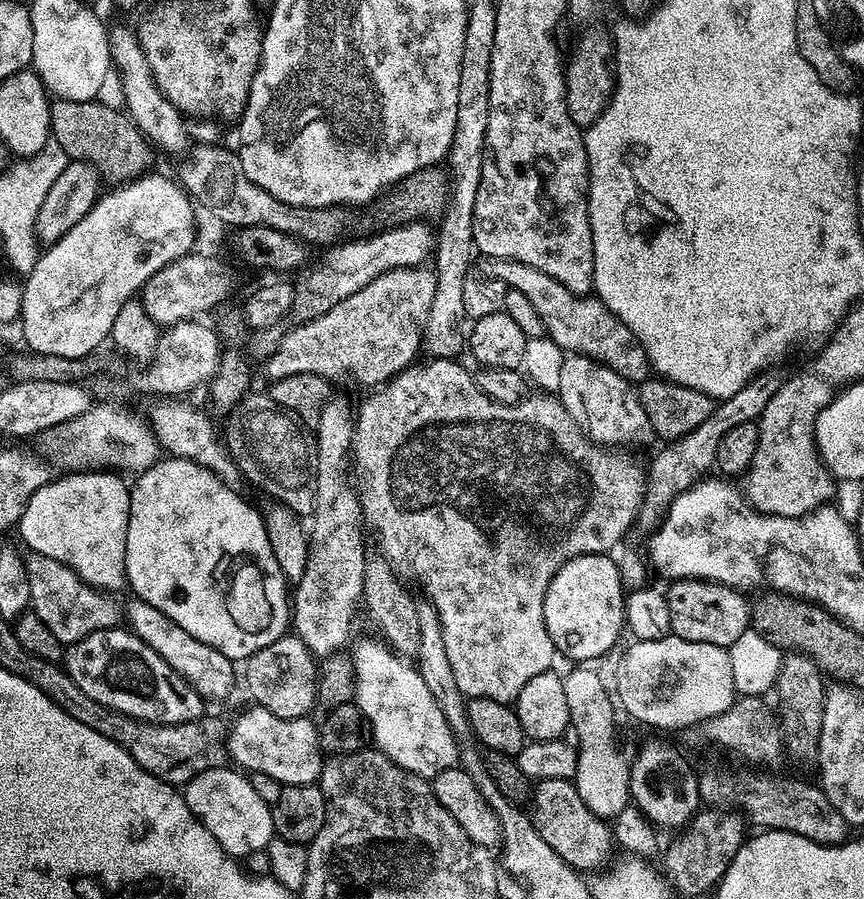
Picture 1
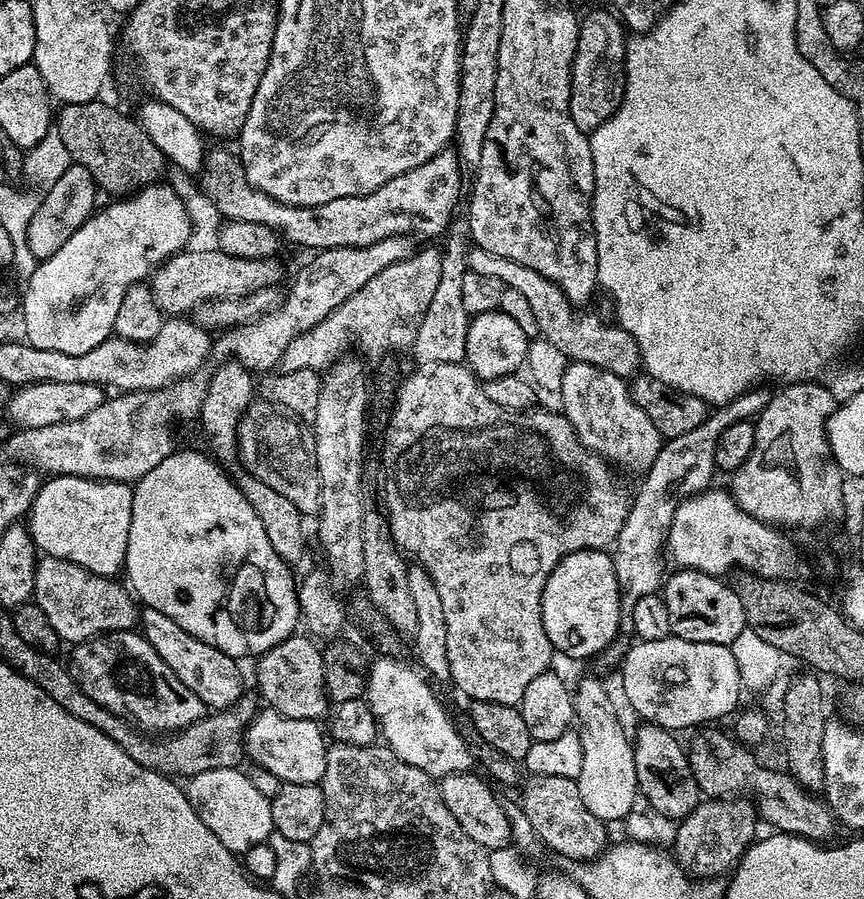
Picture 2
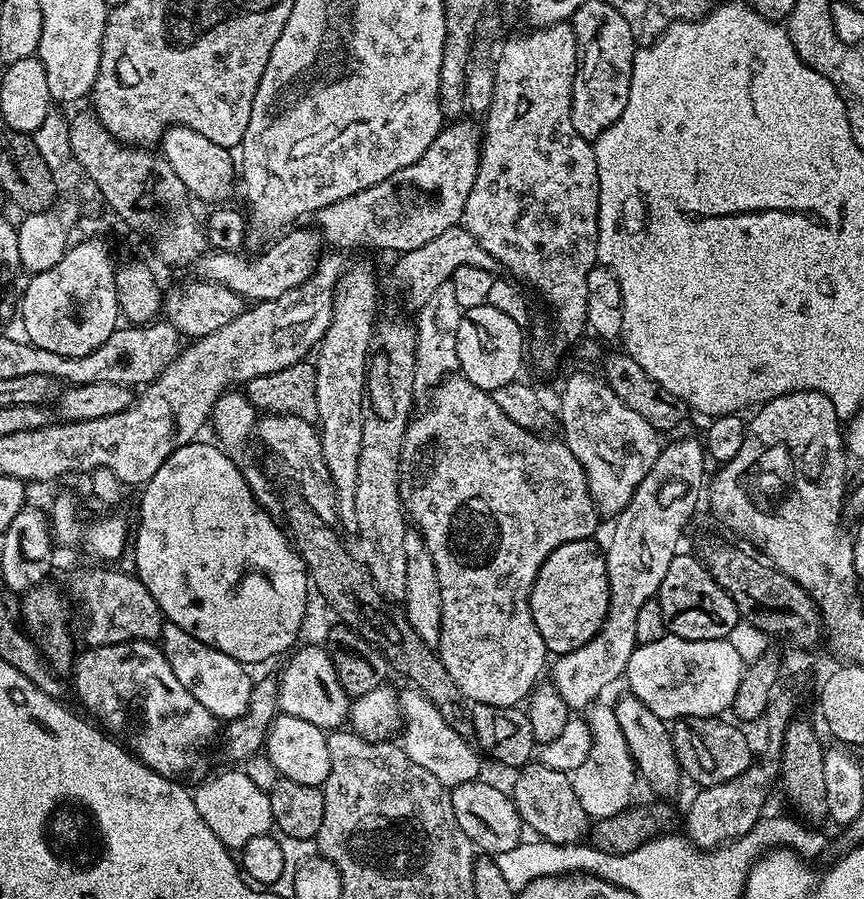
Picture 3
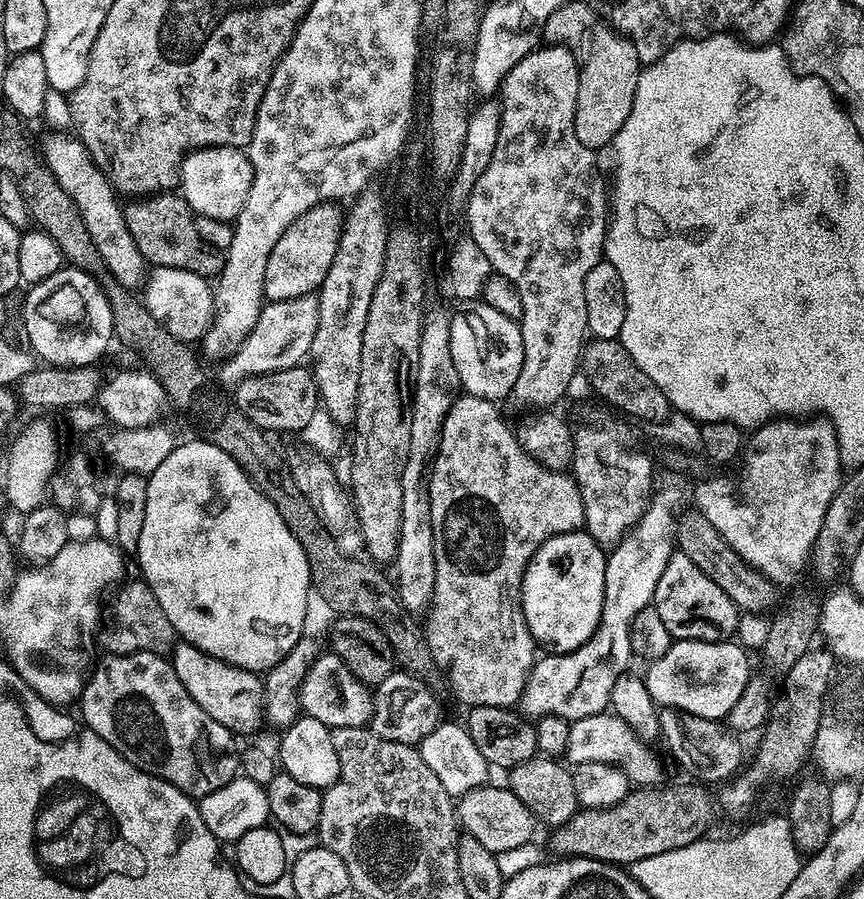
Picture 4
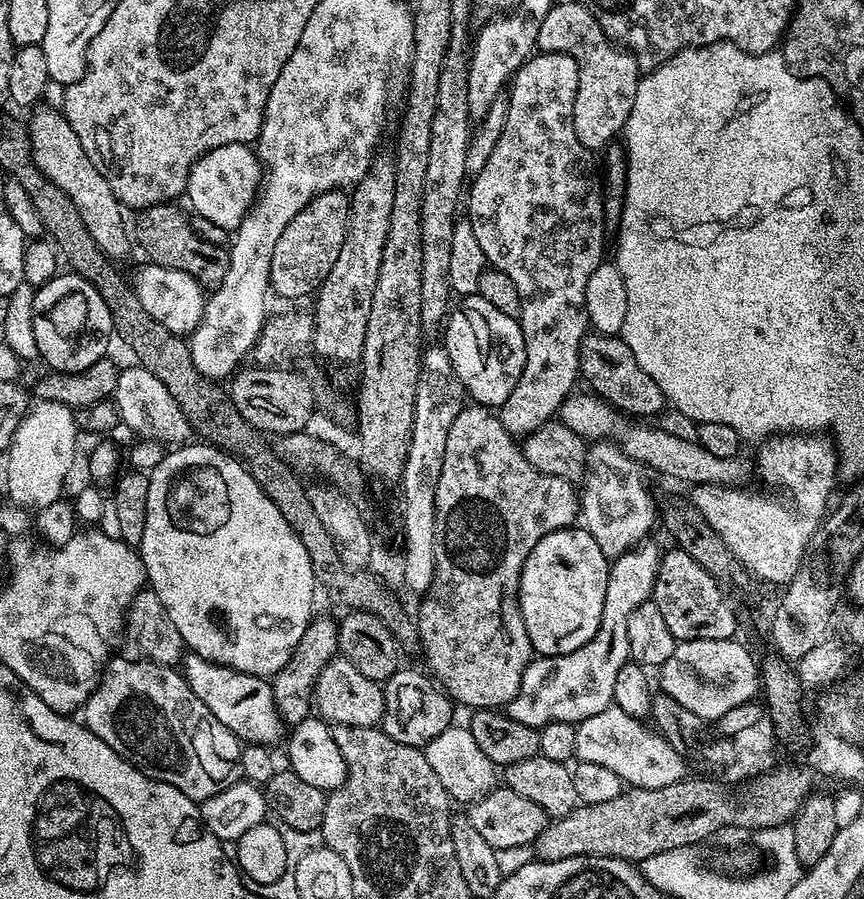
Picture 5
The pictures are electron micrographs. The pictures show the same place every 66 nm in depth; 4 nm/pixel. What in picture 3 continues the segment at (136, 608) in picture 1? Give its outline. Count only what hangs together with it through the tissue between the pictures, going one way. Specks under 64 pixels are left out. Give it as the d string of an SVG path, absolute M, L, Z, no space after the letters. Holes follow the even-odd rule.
M165 623L160 631L158 647L163 652L166 662L170 662L170 670L174 670L178 682L210 710L210 714L216 716L217 721L227 722L237 720L242 714L246 714L246 706L250 706L250 694L252 693L253 677L248 677L249 669L239 664L230 654L222 654L222 650L206 646L206 642L198 642L182 626L174 626Z

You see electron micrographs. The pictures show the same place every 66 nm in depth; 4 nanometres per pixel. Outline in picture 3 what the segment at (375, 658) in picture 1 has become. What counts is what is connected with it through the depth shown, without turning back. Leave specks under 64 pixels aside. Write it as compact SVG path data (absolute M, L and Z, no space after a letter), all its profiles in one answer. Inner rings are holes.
M408 690L400 696L400 711L402 713L402 747L406 755L414 758L418 766L430 770L438 782L445 786L455 786L462 782L470 782L481 775L480 760L477 749L471 744L462 742L450 726L434 710L434 706L420 692Z

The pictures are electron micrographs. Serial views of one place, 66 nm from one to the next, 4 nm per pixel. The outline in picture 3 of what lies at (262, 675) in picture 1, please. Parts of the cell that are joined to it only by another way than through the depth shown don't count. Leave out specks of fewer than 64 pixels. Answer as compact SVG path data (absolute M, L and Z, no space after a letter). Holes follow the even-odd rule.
M308 644L305 648L299 648L287 657L289 660L276 680L279 711L286 716L302 718L302 722L314 722L314 726L325 730L343 729L348 718L350 697L342 682L338 682L338 674L334 670L334 662L328 657L327 647Z

